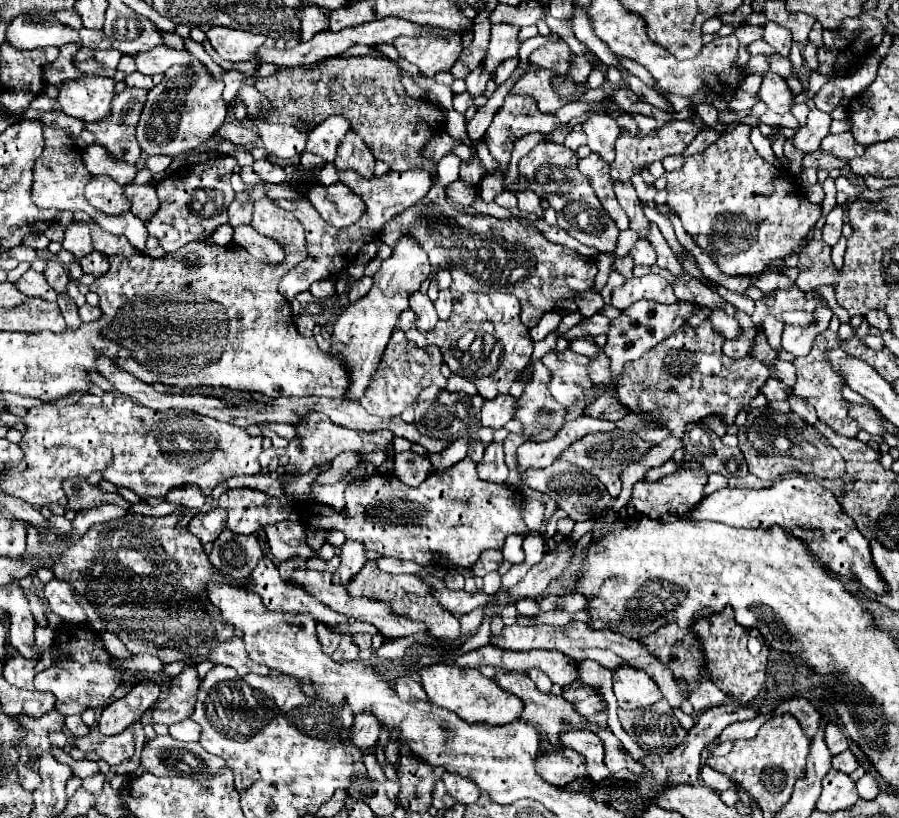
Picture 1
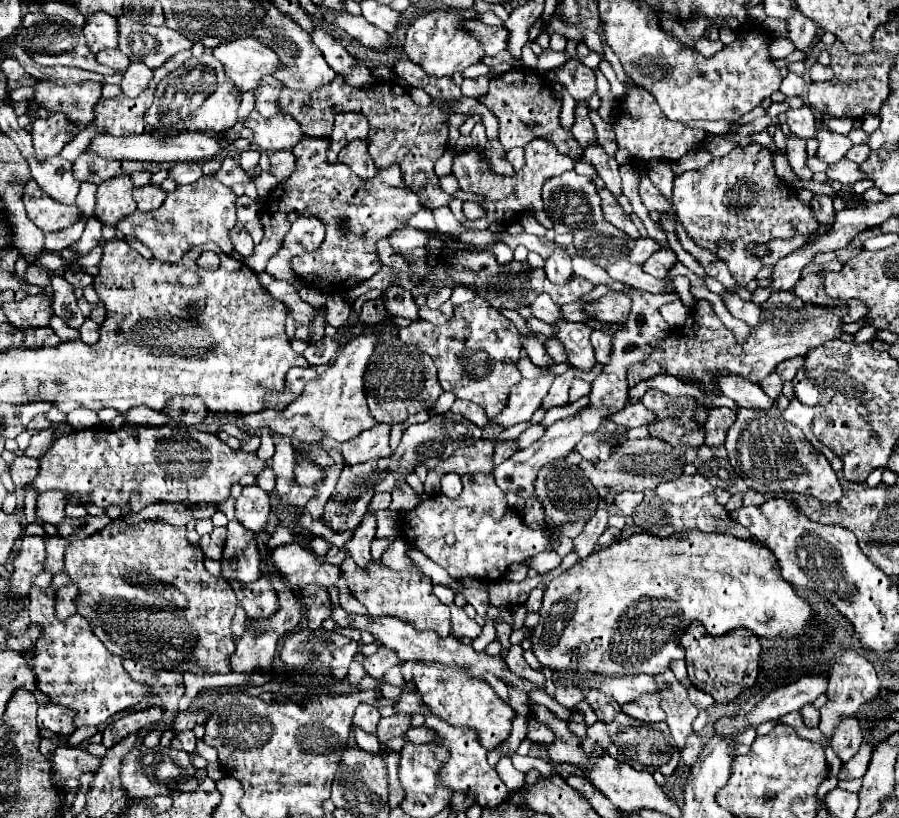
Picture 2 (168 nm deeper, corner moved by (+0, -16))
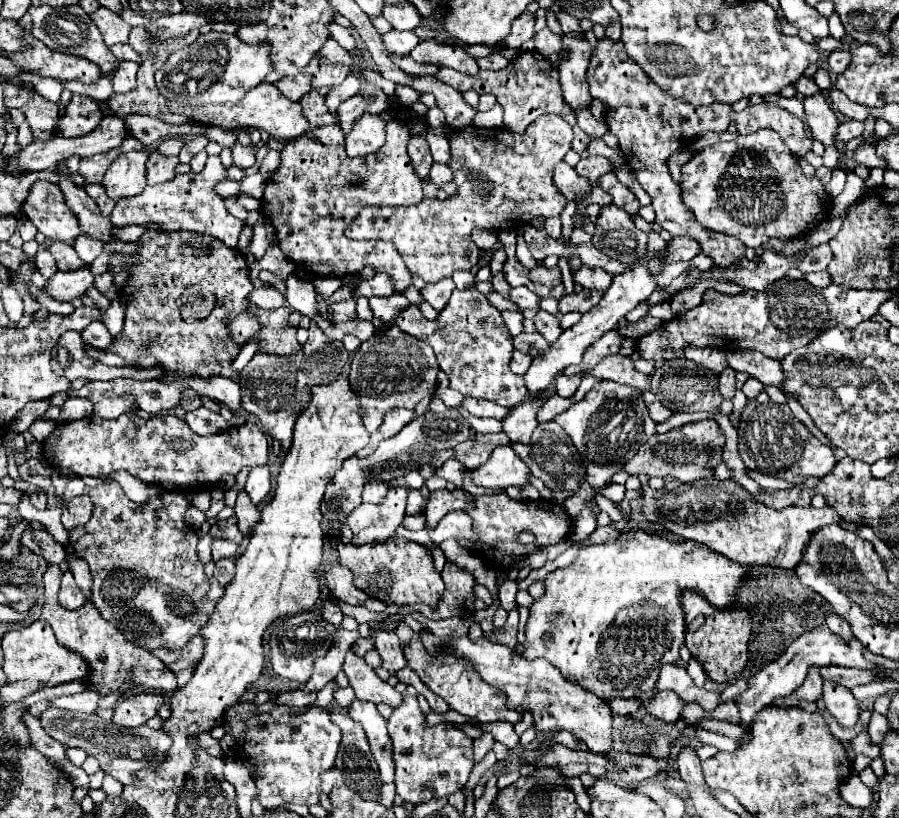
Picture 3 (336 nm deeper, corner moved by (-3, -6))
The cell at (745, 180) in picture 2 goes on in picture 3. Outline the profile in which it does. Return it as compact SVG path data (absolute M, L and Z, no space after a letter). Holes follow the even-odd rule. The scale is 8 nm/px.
M758 130L732 142L716 142L682 166L682 198L696 220L714 232L762 246L774 234L800 236L826 218L828 194L818 178L806 178L774 130Z

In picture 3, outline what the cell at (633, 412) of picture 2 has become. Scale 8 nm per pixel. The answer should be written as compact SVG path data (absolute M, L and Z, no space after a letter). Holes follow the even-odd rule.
M644 392L644 402L646 402L646 408L650 412L650 418L654 422L660 422L660 420L666 420L668 416L672 416L672 412L652 394L652 392Z

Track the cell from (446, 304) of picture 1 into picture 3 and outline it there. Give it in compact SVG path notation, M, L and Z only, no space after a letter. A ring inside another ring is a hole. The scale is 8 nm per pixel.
M444 278L444 280L436 282L436 284L426 284L426 286L420 290L420 294L422 294L422 298L424 298L434 310L440 312L440 310L446 306L446 302L448 302L448 298L450 298L450 294L452 294L454 288L456 288L456 286L454 286L452 278Z

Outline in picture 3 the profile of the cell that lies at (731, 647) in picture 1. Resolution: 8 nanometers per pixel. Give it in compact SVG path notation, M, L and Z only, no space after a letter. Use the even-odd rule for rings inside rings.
M694 592L682 593L682 606L686 614L686 646L694 660L698 660L706 672L706 676L714 682L730 682L740 676L746 668L750 650L748 642L752 636L752 616L746 608L736 606L736 610L714 610L704 602L704 598ZM690 622L704 622L702 626L694 628Z

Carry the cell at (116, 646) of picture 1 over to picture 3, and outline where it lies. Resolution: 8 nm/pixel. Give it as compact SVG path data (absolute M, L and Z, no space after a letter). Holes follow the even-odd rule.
M194 636L182 650L173 651L159 648L152 653L164 663L166 656L172 659L172 662L169 664L166 663L166 665L175 673L178 681L178 688L182 688L194 673L196 662L200 660L200 654L202 654L200 636Z

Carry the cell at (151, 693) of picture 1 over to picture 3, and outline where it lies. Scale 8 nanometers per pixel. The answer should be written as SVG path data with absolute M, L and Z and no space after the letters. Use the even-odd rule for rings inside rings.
M134 694L118 704L112 720L118 726L142 726L158 714L162 704L164 698L160 694Z

